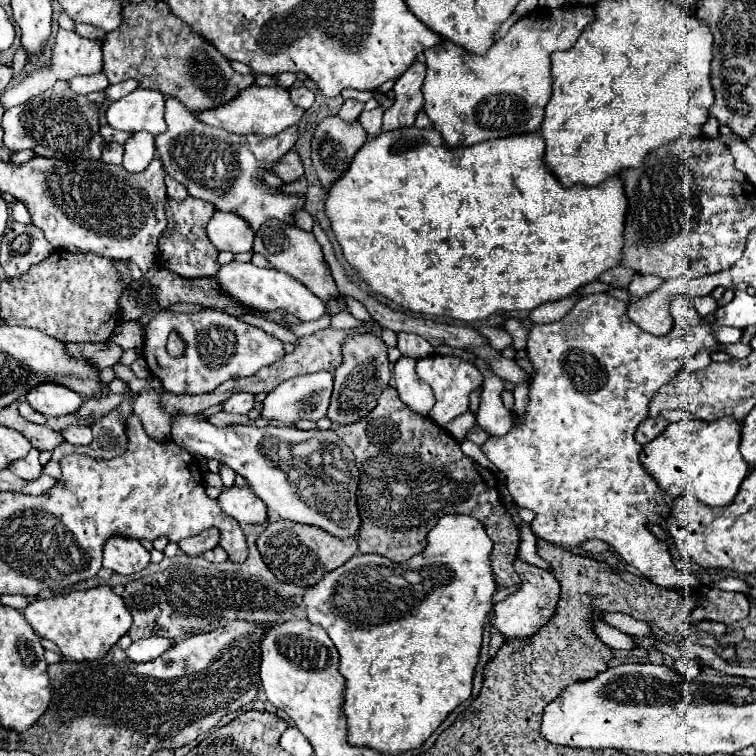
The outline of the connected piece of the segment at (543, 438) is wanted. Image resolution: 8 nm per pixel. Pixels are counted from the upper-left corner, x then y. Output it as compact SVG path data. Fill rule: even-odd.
M596 293L596 295L588 295L588 297L582 297L570 313L566 313L560 321L554 321L554 323L546 323L546 325L534 325L528 333L528 341L526 341L526 353L528 353L528 359L532 363L532 369L534 369L534 375L530 377L530 393L528 393L528 405L526 405L526 417L522 423L514 425L506 435L502 437L490 437L488 441L484 441L480 445L482 453L488 457L488 461L492 465L496 465L498 471L504 473L506 477L506 487L514 499L514 503L518 507L524 507L524 509L530 509L534 513L534 521L530 523L532 525L532 531L540 537L540 539L546 539L554 545L564 545L564 547L580 547L584 541L590 541L590 539L602 539L606 541L608 545L612 545L624 559L626 563L634 565L644 577L648 577L652 583L660 585L660 587L690 587L690 585L698 585L698 579L694 575L686 575L686 573L680 573L674 563L672 563L672 557L670 557L670 551L666 547L666 543L662 543L660 539L656 539L650 531L648 531L648 525L664 525L664 519L670 517L670 511L664 503L664 491L660 491L658 483L654 479L650 479L650 475L644 471L642 463L640 463L640 451L642 451L642 445L636 443L634 439L634 431L638 427L638 423L642 423L646 417L648 417L648 403L652 399L652 395L662 387L666 385L680 369L684 363L688 363L688 359L692 359L702 347L710 349L710 351L720 351L722 345L718 343L718 339L712 335L710 331L710 323L704 321L702 315L698 315L698 311L694 309L694 303L690 297L676 297L672 299L670 303L670 313L674 317L674 327L670 333L662 335L662 337L656 337L656 335L650 335L646 331L642 331L640 327L636 327L628 315L626 315L626 301L620 301L620 299L614 299L606 293Z

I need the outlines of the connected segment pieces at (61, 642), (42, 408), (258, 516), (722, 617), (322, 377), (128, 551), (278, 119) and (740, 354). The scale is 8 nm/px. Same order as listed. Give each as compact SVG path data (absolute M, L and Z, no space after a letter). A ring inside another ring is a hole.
M106 585L86 591L70 591L50 599L34 599L30 605L26 605L24 617L40 637L54 641L60 653L70 661L102 659L132 625L132 615L122 597L114 595Z
M42 383L40 387L32 389L26 395L26 401L32 405L32 409L42 413L44 417L72 415L84 403L84 399L80 395L76 395L74 391L70 391L62 385L54 385L54 383Z
M246 485L246 487L226 487L220 495L218 495L220 507L226 515L234 517L238 523L246 523L246 525L256 525L256 523L264 523L266 521L266 505L262 503L262 499L258 499L254 495L254 491Z
M708 589L694 609L696 619L716 619L726 625L740 621L748 615L750 601L746 593L726 593L720 589Z
M330 371L294 377L294 379L280 383L274 391L270 391L266 395L266 399L262 401L260 413L262 413L262 419L276 421L276 423L288 425L288 427L292 427L300 419L318 421L318 419L326 417L326 411L328 411L328 405L330 405L330 395L332 395L332 373Z
M114 535L104 547L104 567L120 575L132 575L142 571L150 563L150 553L136 539L124 539Z
M252 85L252 87L244 89L234 101L222 105L222 107L216 107L216 109L202 111L196 117L200 121L204 121L206 125L220 127L220 129L226 129L230 133L274 137L280 131L284 131L284 129L288 129L292 125L298 125L302 115L304 115L304 109L292 103L292 99L288 95L288 89L284 89L284 87L258 87L258 85Z
M738 342L736 344L725 345L725 352L733 358L741 359L747 357L752 352L752 348L748 344Z

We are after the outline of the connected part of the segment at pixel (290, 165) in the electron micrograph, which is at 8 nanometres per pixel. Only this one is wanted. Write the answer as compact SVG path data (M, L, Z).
M288 151L274 167L272 167L272 173L278 175L284 183L290 183L290 181L296 181L304 175L304 169L302 169L302 161L298 157L296 151Z

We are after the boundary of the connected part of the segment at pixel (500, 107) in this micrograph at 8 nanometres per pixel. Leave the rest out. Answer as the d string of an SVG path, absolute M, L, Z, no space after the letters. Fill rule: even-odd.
M566 5L562 9L544 9L538 7L532 13L518 19L510 31L492 43L492 47L484 55L472 55L464 51L464 47L444 41L428 51L426 55L426 79L424 79L424 111L432 121L434 129L442 135L444 145L454 147L470 147L480 141L496 139L496 137L510 137L520 133L538 131L544 119L544 107L552 97L552 75L550 75L550 55L556 49L570 49L574 47L576 39L580 37L582 29L594 19L594 9L586 5Z

